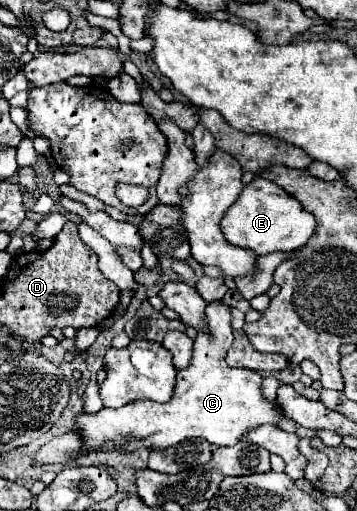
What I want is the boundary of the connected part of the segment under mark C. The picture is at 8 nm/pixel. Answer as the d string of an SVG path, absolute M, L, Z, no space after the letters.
M212 302L206 306L206 318L210 334L198 332L190 366L178 372L170 402L136 400L118 410L102 408L96 414L78 414L74 424L84 442L80 454L102 450L128 454L140 448L164 450L192 438L204 438L212 446L234 446L250 428L278 422L282 412L274 402L262 398L262 376L254 370L230 368L224 360L232 346L230 308L224 302Z

